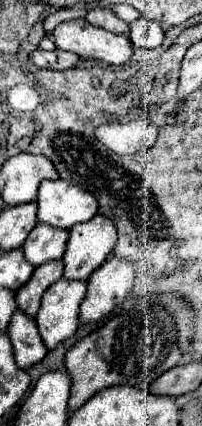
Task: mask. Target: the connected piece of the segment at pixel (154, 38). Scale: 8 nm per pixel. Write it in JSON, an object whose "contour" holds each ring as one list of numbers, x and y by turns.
{"contour":[[139,18,139,20,135,20,131,24,129,38,131,38,133,46,139,46,139,48,157,48,157,46,163,44,163,30,161,30,161,26,157,22]]}

